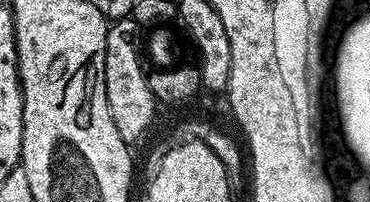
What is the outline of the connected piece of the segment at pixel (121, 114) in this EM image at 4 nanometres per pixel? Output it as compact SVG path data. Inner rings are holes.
M131 17L115 20L108 28L106 37L106 97L110 105L110 117L118 125L118 133L125 143L134 141L152 123L158 104L148 84L148 75L140 64L140 55L132 44L132 34L138 31L138 25Z

